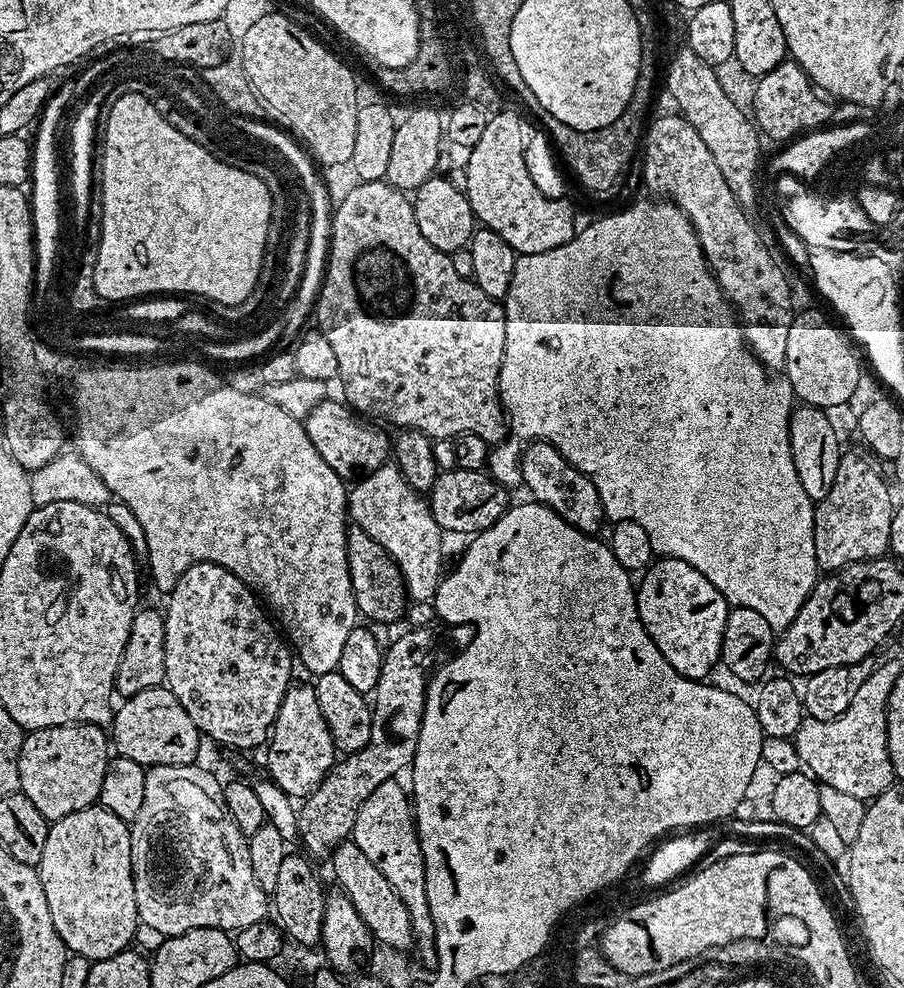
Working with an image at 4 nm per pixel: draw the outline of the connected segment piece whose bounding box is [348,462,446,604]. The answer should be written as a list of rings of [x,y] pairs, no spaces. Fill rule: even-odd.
[[[394,462],[384,463],[367,476],[361,476],[351,485],[348,494],[348,515],[351,523],[360,528],[398,566],[404,579],[404,590],[409,601],[424,604],[435,601],[436,591],[442,579],[444,566],[445,533],[434,522],[434,514],[415,488],[406,482],[400,468]]]

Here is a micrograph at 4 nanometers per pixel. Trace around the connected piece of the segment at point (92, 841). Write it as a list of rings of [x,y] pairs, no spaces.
[[[99,806],[83,808],[74,814],[66,814],[61,820],[51,821],[38,871],[54,930],[58,930],[69,953],[77,952],[87,962],[95,962],[123,952],[133,943],[138,917],[130,858],[129,821]]]

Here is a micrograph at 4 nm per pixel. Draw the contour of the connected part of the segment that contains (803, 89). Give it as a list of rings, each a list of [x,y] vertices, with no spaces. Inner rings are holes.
[[[784,59],[778,66],[774,66],[774,70],[770,70],[770,74],[759,76],[755,84],[750,116],[757,129],[767,139],[769,136],[772,140],[791,142],[805,133],[823,129],[829,123],[827,120],[832,116],[833,101],[821,95],[811,78],[797,66],[795,60]]]

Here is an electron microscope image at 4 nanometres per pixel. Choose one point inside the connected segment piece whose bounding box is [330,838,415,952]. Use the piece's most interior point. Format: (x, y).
(377, 903)

